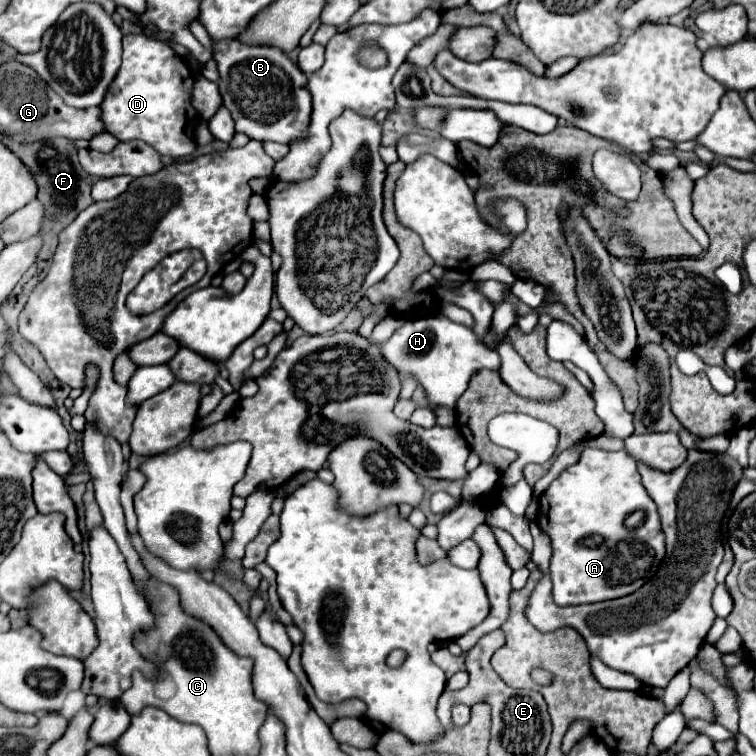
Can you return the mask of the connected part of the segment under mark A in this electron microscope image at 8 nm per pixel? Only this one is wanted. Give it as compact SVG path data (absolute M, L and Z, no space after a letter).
M586 447L580 455L580 461L576 465L564 469L560 473L560 477L544 491L544 495L540 495L540 511L536 515L536 521L552 539L552 559L550 559L550 575L552 575L552 585L554 585L552 599L559 606L596 603L630 595L636 589L640 589L656 573L660 561L664 559L664 533L660 531L660 519L656 513L656 505L650 497L646 499L646 491L640 481L640 473L636 469L636 461L626 451L606 451L606 449L598 449L598 447Z

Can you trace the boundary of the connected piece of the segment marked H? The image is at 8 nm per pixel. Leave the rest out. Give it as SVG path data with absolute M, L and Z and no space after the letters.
M442 313L420 317L420 319L408 319L402 327L394 331L394 335L380 347L384 359L400 373L400 377L414 377L418 385L424 389L428 407L416 409L410 415L410 423L430 429L436 425L434 411L438 407L454 409L460 395L466 391L468 381L474 371L490 369L500 371L500 355L496 351L490 351L484 343L476 339L470 327L452 323Z

